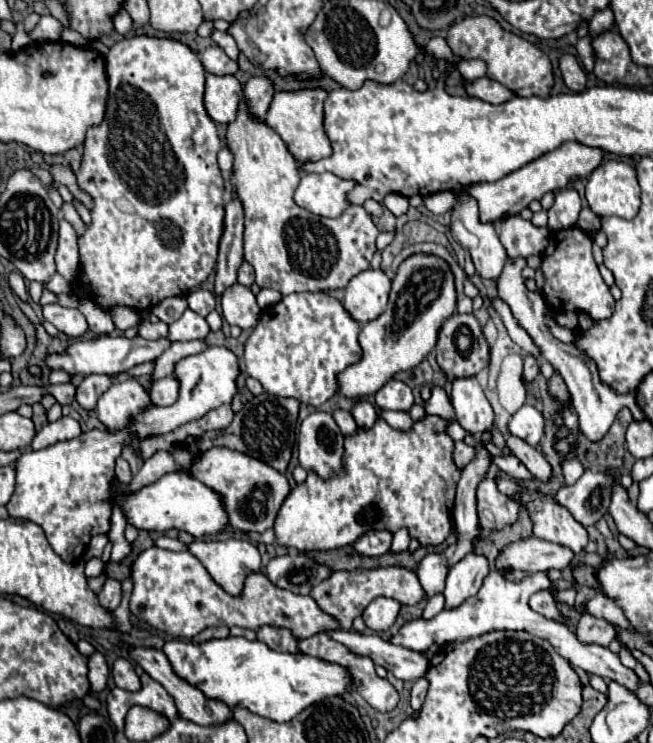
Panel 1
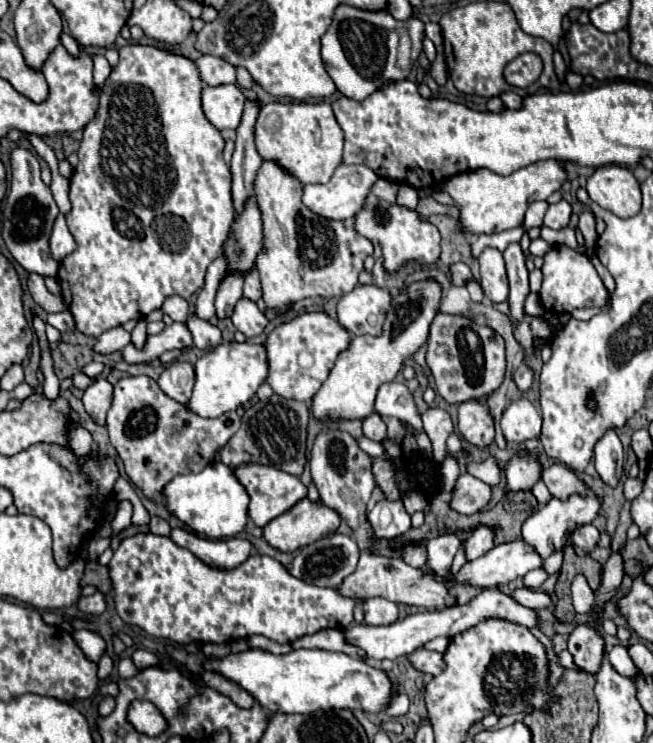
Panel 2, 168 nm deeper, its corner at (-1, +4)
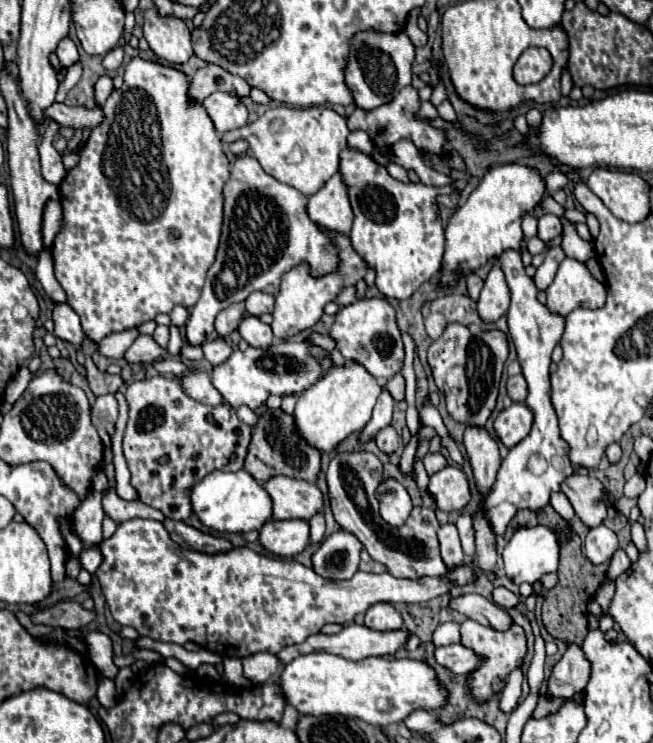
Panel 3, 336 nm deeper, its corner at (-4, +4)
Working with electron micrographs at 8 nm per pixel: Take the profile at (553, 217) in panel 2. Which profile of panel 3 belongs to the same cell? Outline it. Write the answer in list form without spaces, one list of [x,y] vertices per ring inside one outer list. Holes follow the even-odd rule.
[[[545,213],[541,219],[539,219],[539,239],[543,239],[545,243],[559,237],[561,235],[561,221],[557,215],[553,213]]]

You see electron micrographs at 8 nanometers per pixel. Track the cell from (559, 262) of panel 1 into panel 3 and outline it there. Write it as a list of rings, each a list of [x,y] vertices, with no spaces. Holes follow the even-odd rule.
[[[565,257],[557,269],[555,281],[547,287],[547,307],[559,315],[569,315],[577,307],[601,309],[605,295],[605,285],[589,273],[585,263]]]

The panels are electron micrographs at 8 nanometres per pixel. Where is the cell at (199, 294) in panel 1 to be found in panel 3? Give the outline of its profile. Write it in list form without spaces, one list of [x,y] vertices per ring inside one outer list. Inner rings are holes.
[[[249,155],[237,157],[237,161],[231,167],[231,177],[229,177],[229,181],[225,185],[225,217],[223,217],[221,245],[219,245],[215,263],[207,271],[207,279],[205,279],[205,287],[203,287],[201,299],[193,305],[189,321],[185,323],[185,339],[187,339],[187,343],[201,345],[207,339],[207,335],[213,333],[213,329],[215,329],[213,323],[215,323],[217,313],[221,309],[225,309],[227,305],[235,303],[235,301],[247,299],[249,293],[265,291],[265,293],[275,295],[277,287],[279,287],[279,277],[287,269],[295,267],[299,261],[307,261],[315,275],[323,275],[323,273],[335,271],[337,253],[329,245],[327,237],[323,233],[319,233],[317,227],[311,223],[311,219],[307,217],[307,211],[305,211],[305,205],[307,205],[307,197],[305,195],[301,195],[291,185],[275,181],[271,175],[267,175],[263,171],[259,161],[255,161]]]

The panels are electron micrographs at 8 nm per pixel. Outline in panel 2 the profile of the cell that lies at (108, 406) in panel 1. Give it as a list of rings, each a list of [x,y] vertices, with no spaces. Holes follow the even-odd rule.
[[[146,375],[124,377],[114,387],[112,409],[108,411],[106,429],[114,449],[124,461],[124,471],[144,497],[154,499],[164,493],[164,485],[182,473],[198,473],[204,465],[214,463],[218,449],[240,429],[236,411],[216,419],[206,419],[192,413],[186,405],[172,401],[154,379]]]

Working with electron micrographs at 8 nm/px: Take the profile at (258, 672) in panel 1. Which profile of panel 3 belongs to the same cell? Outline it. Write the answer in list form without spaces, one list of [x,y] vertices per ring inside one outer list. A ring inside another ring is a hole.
[[[309,653],[283,665],[277,685],[281,697],[303,715],[345,715],[377,727],[399,723],[415,709],[431,711],[445,705],[445,689],[437,683],[435,671],[415,659],[349,661],[331,653]]]

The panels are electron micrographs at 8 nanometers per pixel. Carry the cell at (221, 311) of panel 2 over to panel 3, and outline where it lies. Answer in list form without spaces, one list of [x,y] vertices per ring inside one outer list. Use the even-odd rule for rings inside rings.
[[[237,301],[237,303],[229,305],[227,309],[223,309],[215,321],[215,329],[217,329],[219,337],[225,337],[227,333],[235,331],[239,321],[243,319],[243,315],[245,315],[245,301]]]

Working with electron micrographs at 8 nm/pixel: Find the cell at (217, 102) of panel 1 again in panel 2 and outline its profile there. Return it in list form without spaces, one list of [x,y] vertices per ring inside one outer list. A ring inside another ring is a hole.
[[[236,85],[204,87],[202,107],[204,115],[216,129],[236,129],[244,111],[244,95]]]

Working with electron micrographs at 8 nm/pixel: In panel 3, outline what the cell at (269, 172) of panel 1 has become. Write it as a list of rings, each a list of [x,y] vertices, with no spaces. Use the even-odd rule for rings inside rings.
[[[317,225],[319,231],[323,231],[331,245],[337,249],[337,257],[339,257],[339,263],[337,263],[337,271],[329,273],[329,275],[321,275],[321,277],[315,277],[311,273],[311,267],[309,263],[299,263],[295,265],[293,269],[289,269],[287,273],[283,273],[281,277],[281,285],[279,285],[279,291],[275,295],[275,309],[273,309],[273,335],[277,339],[285,339],[285,337],[291,337],[291,335],[297,335],[299,331],[305,331],[305,329],[311,329],[319,317],[323,315],[323,307],[325,303],[329,301],[335,301],[335,297],[347,287],[347,285],[355,285],[359,279],[365,277],[367,273],[367,263],[365,259],[353,249],[351,245],[351,239],[349,235],[345,233],[337,233],[337,231],[329,231],[321,225]]]

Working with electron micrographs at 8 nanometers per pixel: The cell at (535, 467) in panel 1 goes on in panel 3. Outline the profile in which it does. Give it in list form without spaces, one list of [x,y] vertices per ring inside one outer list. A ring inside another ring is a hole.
[[[573,473],[561,483],[561,491],[571,501],[571,507],[575,509],[575,515],[587,525],[595,527],[601,525],[607,517],[607,505],[605,505],[605,489],[599,479],[591,479],[589,475]]]

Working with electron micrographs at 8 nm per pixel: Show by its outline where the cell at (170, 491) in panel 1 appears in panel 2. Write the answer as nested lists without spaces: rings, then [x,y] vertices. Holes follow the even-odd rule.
[[[212,463],[200,473],[174,477],[164,491],[168,511],[184,521],[192,531],[208,539],[226,539],[238,535],[248,523],[248,493],[224,463]]]

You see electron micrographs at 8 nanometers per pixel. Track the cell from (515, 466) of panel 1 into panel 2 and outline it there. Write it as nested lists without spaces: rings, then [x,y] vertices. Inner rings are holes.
[[[538,481],[538,483],[536,483],[536,487],[534,487],[531,491],[538,503],[542,503],[542,505],[546,505],[546,503],[552,499],[552,495],[543,481]]]

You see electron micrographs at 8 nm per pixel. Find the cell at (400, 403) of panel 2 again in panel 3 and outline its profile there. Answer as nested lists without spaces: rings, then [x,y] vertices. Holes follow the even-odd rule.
[[[387,389],[381,391],[379,399],[377,399],[377,405],[373,409],[373,417],[371,421],[367,423],[367,427],[363,429],[363,435],[365,439],[369,437],[375,437],[375,433],[383,427],[387,427],[391,423],[391,415],[393,415],[393,407],[395,407],[395,399],[391,397],[391,393]]]

